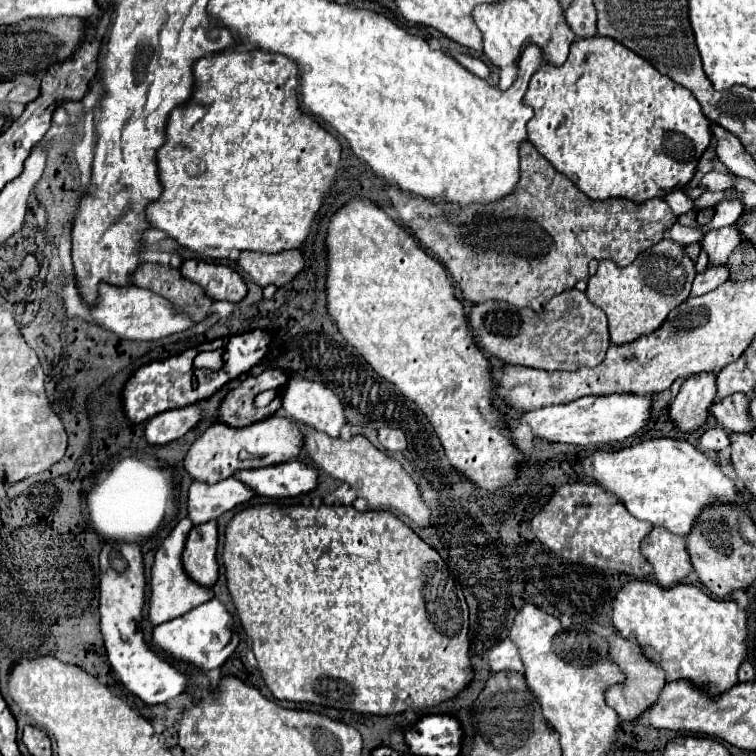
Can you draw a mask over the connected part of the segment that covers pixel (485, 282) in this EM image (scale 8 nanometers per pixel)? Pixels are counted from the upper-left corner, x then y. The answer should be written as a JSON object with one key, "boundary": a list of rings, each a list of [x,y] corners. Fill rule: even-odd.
{"boundary":[[[530,141],[520,145],[520,181],[510,195],[496,203],[480,205],[458,205],[432,201],[426,197],[416,197],[404,193],[396,185],[386,183],[386,195],[398,213],[400,221],[412,231],[420,245],[438,257],[440,263],[450,271],[462,297],[480,301],[506,301],[514,307],[530,307],[536,313],[544,311],[546,303],[576,285],[576,281],[588,277],[588,263],[592,259],[616,259],[620,265],[632,263],[638,253],[652,247],[662,239],[662,231],[676,221],[672,209],[664,199],[648,199],[644,203],[634,203],[626,197],[610,197],[606,201],[594,201],[586,197],[566,175],[558,173]]]}

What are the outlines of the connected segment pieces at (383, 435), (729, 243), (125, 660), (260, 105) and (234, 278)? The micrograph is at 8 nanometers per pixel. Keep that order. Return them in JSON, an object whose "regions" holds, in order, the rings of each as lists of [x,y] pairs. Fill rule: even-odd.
{"regions":[[[[384,427],[384,429],[378,431],[378,439],[384,445],[384,449],[388,449],[388,451],[404,451],[406,445],[408,445],[406,443],[406,435],[400,429]]],[[[734,227],[708,229],[700,243],[704,245],[704,251],[708,253],[708,265],[718,265],[718,263],[724,265],[728,255],[740,243],[740,233]]],[[[104,543],[100,551],[100,629],[106,645],[108,661],[124,683],[124,687],[140,697],[148,705],[166,703],[184,691],[186,675],[178,671],[174,665],[158,657],[146,643],[140,631],[142,621],[142,605],[144,605],[144,567],[142,567],[142,553],[140,545],[136,543],[122,543],[118,545],[120,555],[126,559],[128,567],[124,573],[116,573],[110,565],[112,545]]],[[[230,51],[230,53],[216,53],[212,57],[202,57],[194,63],[194,87],[188,103],[176,107],[166,125],[166,143],[158,149],[156,159],[158,159],[158,173],[160,173],[160,183],[162,183],[162,195],[160,199],[152,201],[146,205],[146,221],[156,227],[166,231],[172,239],[176,239],[182,247],[192,249],[194,253],[210,259],[226,259],[232,249],[238,251],[264,251],[264,253],[278,253],[284,249],[296,249],[304,243],[308,235],[308,227],[316,211],[320,209],[320,203],[324,199],[324,193],[328,191],[336,171],[338,171],[338,159],[340,159],[340,143],[326,131],[322,129],[316,119],[308,113],[304,113],[298,107],[298,69],[288,61],[288,57],[280,57],[278,53],[260,53],[256,51]],[[186,167],[196,167],[194,175],[186,171]]],[[[188,259],[180,267],[180,275],[200,285],[206,291],[206,295],[214,301],[238,303],[246,295],[246,285],[242,277],[224,265]]]]}

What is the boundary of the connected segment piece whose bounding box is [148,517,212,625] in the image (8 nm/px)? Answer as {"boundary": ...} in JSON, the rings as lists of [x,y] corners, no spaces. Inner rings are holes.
{"boundary":[[[188,517],[178,521],[178,525],[170,531],[170,535],[162,541],[162,545],[158,547],[158,551],[154,555],[152,573],[150,573],[150,609],[148,609],[150,625],[160,625],[170,619],[176,619],[176,617],[184,615],[186,611],[190,611],[192,607],[212,599],[212,591],[190,581],[182,569],[180,555],[182,555],[184,541],[186,541],[190,529],[192,529],[192,521],[188,521]]]}

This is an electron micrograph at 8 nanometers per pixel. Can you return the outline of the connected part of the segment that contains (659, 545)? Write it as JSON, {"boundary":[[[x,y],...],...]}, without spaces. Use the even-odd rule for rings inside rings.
{"boundary":[[[654,527],[640,545],[640,553],[650,561],[654,579],[662,587],[684,581],[692,571],[688,553],[684,549],[684,537],[668,533],[664,527]]]}

